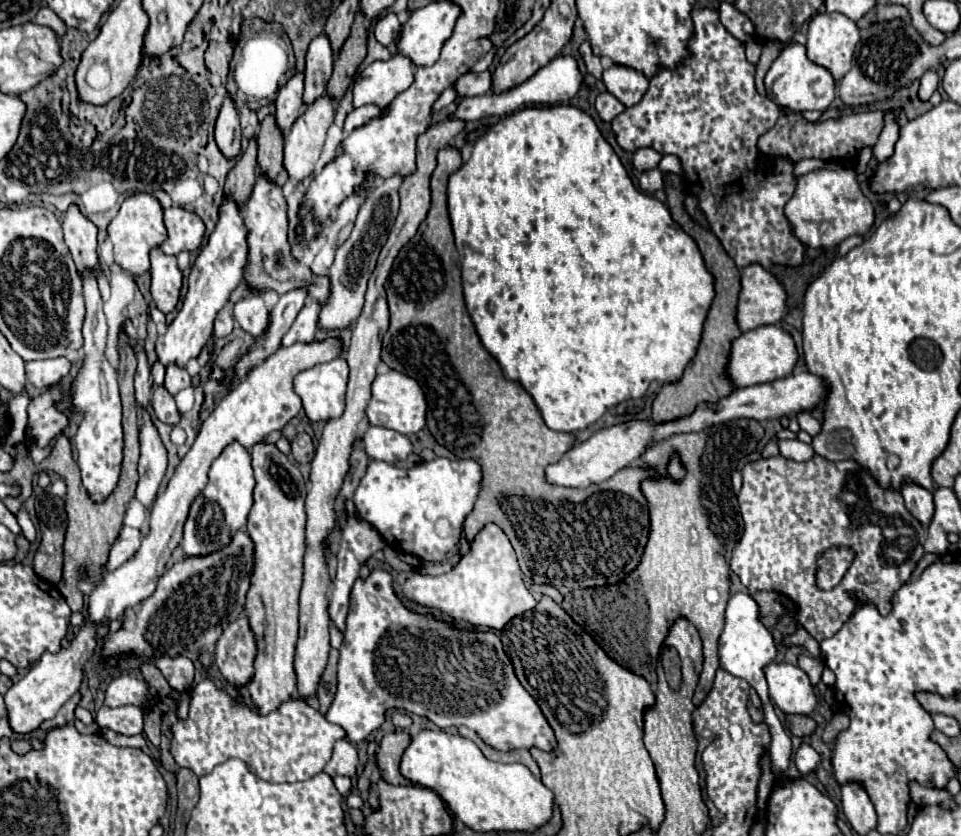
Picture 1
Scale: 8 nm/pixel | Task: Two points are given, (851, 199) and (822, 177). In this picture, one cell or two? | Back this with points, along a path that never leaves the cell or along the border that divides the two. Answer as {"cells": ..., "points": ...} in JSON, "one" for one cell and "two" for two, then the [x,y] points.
{"cells":"one","points":[[837,180]]}

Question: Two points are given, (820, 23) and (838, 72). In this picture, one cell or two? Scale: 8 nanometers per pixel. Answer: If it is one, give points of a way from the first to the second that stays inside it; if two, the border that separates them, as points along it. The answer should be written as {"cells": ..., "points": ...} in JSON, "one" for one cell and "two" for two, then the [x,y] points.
{"cells":"one","points":[[827,29]]}

